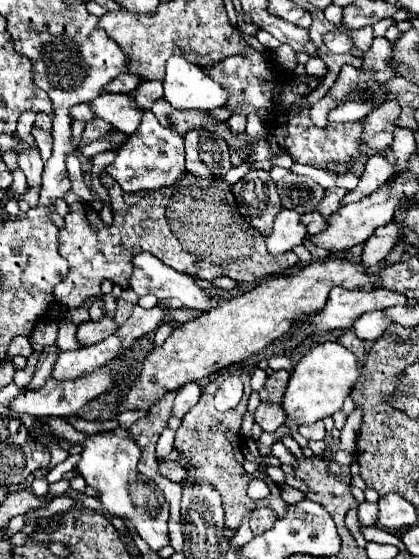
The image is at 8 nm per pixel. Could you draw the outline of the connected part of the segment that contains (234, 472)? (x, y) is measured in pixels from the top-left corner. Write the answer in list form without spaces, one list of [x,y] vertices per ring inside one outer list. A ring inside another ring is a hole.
[[[242,371],[242,383],[244,383],[246,391],[244,391],[244,397],[242,397],[240,405],[238,405],[236,409],[232,409],[232,411],[226,411],[226,413],[216,411],[216,407],[214,407],[214,403],[212,403],[214,391],[218,389],[220,381],[222,381],[222,377],[216,379],[216,381],[212,381],[212,383],[208,383],[208,385],[202,389],[202,397],[200,397],[198,405],[192,407],[192,409],[182,417],[182,423],[180,423],[178,431],[176,431],[174,449],[180,453],[178,463],[182,465],[182,469],[184,469],[184,473],[186,473],[186,475],[184,475],[184,481],[206,481],[208,485],[214,485],[214,487],[218,489],[220,497],[222,497],[224,511],[226,511],[226,529],[230,529],[230,531],[236,531],[236,529],[240,527],[240,523],[242,523],[242,517],[248,515],[250,511],[254,511],[256,507],[270,507],[270,509],[276,511],[276,515],[282,519],[282,517],[286,517],[290,505],[282,499],[280,487],[278,487],[266,473],[254,473],[254,475],[246,473],[244,467],[242,467],[242,463],[240,463],[240,461],[236,459],[236,455],[234,455],[234,445],[232,445],[232,443],[228,441],[228,437],[226,437],[226,431],[230,431],[230,433],[234,433],[234,435],[240,435],[240,425],[242,425],[242,419],[244,419],[244,415],[246,415],[246,401],[248,401],[250,391],[252,391],[252,389],[250,389],[250,373],[248,373],[248,371]],[[254,477],[262,477],[262,479],[268,483],[268,487],[272,489],[272,495],[270,495],[268,499],[264,499],[262,503],[254,503],[254,501],[250,501],[248,495],[246,495],[246,485],[248,485],[248,481],[254,479]]]

